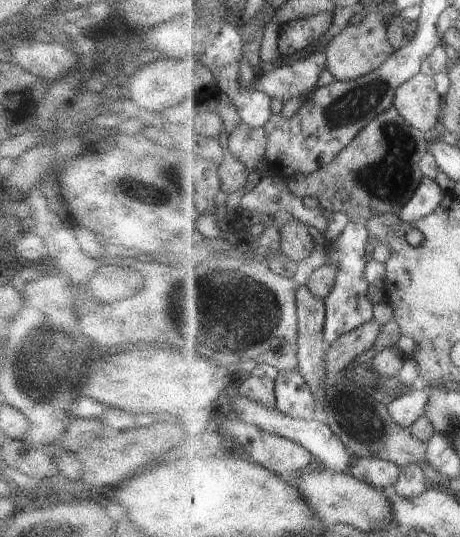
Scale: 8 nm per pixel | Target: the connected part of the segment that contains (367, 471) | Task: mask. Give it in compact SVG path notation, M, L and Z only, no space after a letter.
M353 456L348 471L376 488L392 489L401 475L402 467L380 457Z

